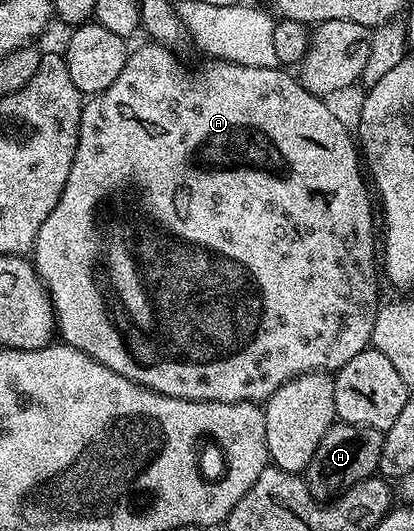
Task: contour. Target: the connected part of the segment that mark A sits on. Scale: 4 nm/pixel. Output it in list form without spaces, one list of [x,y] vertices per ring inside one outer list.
[[[148,41],[148,42],[145,42],[145,44],[146,44],[146,45],[145,45],[145,47],[140,47],[140,48],[138,48],[138,49],[137,49],[137,51],[136,51],[136,48],[135,48],[135,50],[133,50],[133,51],[132,51],[132,52],[131,52],[131,54],[129,54],[129,56],[128,56],[128,60],[127,60],[127,61],[126,61],[126,65],[125,65],[125,66],[124,66],[124,68],[123,68],[123,69],[122,69],[122,73],[118,73],[118,77],[117,77],[117,78],[116,78],[116,80],[115,80],[115,81],[114,81],[114,85],[110,85],[110,86],[109,86],[109,87],[108,87],[108,88],[107,88],[107,89],[105,89],[105,90],[104,90],[104,91],[101,91],[101,92],[100,92],[100,94],[98,94],[98,95],[93,95],[93,96],[91,96],[91,98],[89,98],[89,99],[88,99],[88,100],[87,100],[87,102],[85,102],[85,104],[84,104],[84,112],[83,112],[83,113],[82,113],[82,117],[81,117],[81,118],[80,118],[80,140],[79,140],[79,141],[78,141],[78,145],[77,145],[77,146],[76,146],[76,152],[75,152],[75,153],[74,153],[74,165],[70,165],[70,177],[69,177],[69,178],[68,178],[68,180],[67,180],[67,181],[66,181],[66,189],[62,189],[62,197],[58,197],[58,205],[54,205],[54,209],[53,209],[53,210],[52,210],[52,212],[51,212],[51,213],[50,213],[50,217],[46,217],[46,221],[42,221],[42,229],[38,229],[38,237],[37,237],[37,238],[36,238],[36,244],[34,244],[34,246],[33,246],[33,247],[32,247],[32,250],[31,250],[31,252],[30,252],[30,259],[31,259],[31,262],[32,262],[32,263],[33,263],[33,264],[34,264],[34,266],[35,266],[35,268],[36,268],[36,271],[37,271],[37,272],[38,272],[38,274],[39,274],[39,275],[40,275],[40,280],[41,280],[41,281],[43,281],[43,282],[44,282],[44,285],[45,285],[45,287],[47,287],[47,288],[48,288],[48,293],[49,293],[49,295],[51,295],[51,296],[52,296],[52,308],[53,308],[53,309],[54,309],[54,310],[55,310],[55,311],[56,311],[56,330],[57,330],[57,332],[58,332],[58,335],[59,335],[59,338],[60,338],[60,339],[61,339],[61,340],[63,340],[63,342],[65,342],[65,343],[69,343],[69,345],[70,345],[70,346],[71,346],[71,347],[73,347],[73,348],[74,348],[74,349],[78,349],[78,350],[79,350],[79,351],[85,351],[85,353],[87,353],[87,354],[88,354],[88,355],[89,355],[89,356],[90,356],[90,357],[94,357],[94,361],[98,361],[98,362],[99,362],[99,363],[101,363],[101,364],[102,364],[102,365],[106,365],[106,369],[114,369],[114,373],[118,373],[118,374],[119,374],[119,375],[121,375],[121,376],[122,376],[122,377],[126,377],[126,378],[127,378],[127,379],[129,379],[129,380],[130,380],[130,381],[134,381],[134,382],[135,382],[135,383],[141,383],[141,384],[142,384],[142,385],[143,385],[143,387],[148,387],[148,388],[150,388],[150,389],[151,389],[151,390],[152,390],[152,391],[157,391],[157,392],[158,392],[158,393],[162,393],[162,394],[163,394],[163,395],[169,395],[169,396],[170,396],[170,397],[178,397],[178,398],[179,398],[179,399],[189,399],[189,400],[190,400],[190,401],[222,401],[222,402],[223,402],[223,403],[258,403],[258,404],[263,404],[263,403],[264,403],[264,402],[265,402],[265,401],[267,401],[267,399],[268,399],[268,398],[269,398],[269,397],[271,397],[271,395],[272,395],[272,394],[273,394],[273,393],[274,393],[274,392],[276,392],[276,391],[277,391],[277,389],[278,389],[278,388],[280,388],[280,387],[281,387],[281,385],[282,385],[282,384],[284,384],[284,383],[285,383],[285,382],[286,382],[286,381],[290,381],[290,380],[291,380],[291,379],[293,379],[293,378],[294,378],[294,376],[296,376],[296,375],[306,375],[306,374],[309,374],[309,373],[335,373],[335,372],[337,372],[337,371],[339,371],[339,370],[340,370],[340,367],[341,367],[341,366],[342,366],[342,365],[346,365],[346,361],[350,361],[350,357],[358,357],[358,353],[362,353],[362,352],[363,352],[363,351],[367,351],[367,350],[369,350],[369,347],[370,347],[370,344],[371,344],[371,342],[372,342],[372,330],[373,330],[373,329],[374,329],[374,321],[375,321],[375,320],[376,320],[376,312],[377,312],[377,311],[379,311],[379,310],[380,310],[380,308],[381,308],[381,306],[382,306],[382,298],[381,298],[381,299],[380,299],[380,287],[379,287],[379,285],[378,285],[378,284],[376,284],[376,271],[377,271],[377,275],[378,275],[378,227],[377,227],[377,224],[376,224],[376,227],[375,227],[375,225],[374,225],[374,224],[372,224],[372,203],[373,203],[373,207],[374,207],[374,199],[373,199],[373,196],[372,196],[372,195],[371,195],[371,194],[370,194],[370,191],[369,191],[369,195],[370,195],[370,196],[368,196],[368,191],[367,191],[367,189],[366,189],[366,188],[364,188],[364,179],[365,179],[365,183],[366,183],[366,175],[365,175],[365,172],[364,172],[364,171],[363,171],[363,170],[362,170],[362,155],[361,155],[361,152],[360,152],[360,151],[359,151],[359,150],[358,150],[358,143],[357,143],[357,140],[356,140],[356,139],[355,139],[355,138],[354,138],[354,135],[353,135],[353,132],[352,132],[352,135],[351,135],[351,133],[350,133],[350,132],[348,132],[348,131],[347,131],[347,129],[346,129],[346,128],[344,128],[344,123],[343,123],[343,121],[342,121],[342,120],[340,120],[340,119],[339,119],[339,117],[338,117],[338,116],[336,116],[336,115],[335,115],[335,113],[334,113],[334,112],[332,112],[332,111],[331,111],[331,109],[330,109],[330,108],[328,108],[328,107],[327,107],[327,105],[326,105],[326,104],[324,104],[324,103],[327,103],[327,102],[325,102],[325,100],[324,100],[324,99],[323,99],[323,98],[321,98],[321,96],[318,96],[318,95],[315,95],[315,94],[314,94],[314,93],[310,93],[310,92],[309,92],[309,91],[308,91],[308,90],[306,90],[306,89],[305,89],[305,87],[304,87],[304,86],[303,86],[303,85],[302,85],[302,84],[300,84],[300,81],[299,81],[299,78],[297,78],[297,76],[296,76],[296,75],[295,75],[295,74],[292,74],[292,73],[289,73],[289,72],[288,72],[288,71],[287,71],[287,70],[284,70],[284,69],[281,69],[281,68],[280,68],[280,67],[251,67],[251,66],[250,66],[250,65],[238,65],[238,64],[237,64],[237,63],[228,63],[228,62],[227,62],[227,61],[225,61],[225,59],[218,59],[218,60],[215,60],[215,61],[208,61],[208,64],[206,64],[206,65],[205,65],[205,67],[204,67],[204,72],[202,72],[202,73],[201,73],[201,75],[195,75],[195,73],[194,73],[194,72],[192,72],[192,71],[191,71],[191,69],[190,69],[190,68],[188,68],[188,67],[183,67],[183,65],[182,65],[182,64],[180,64],[180,63],[179,63],[179,61],[178,61],[178,60],[176,60],[176,59],[175,59],[175,57],[174,57],[174,56],[172,56],[172,51],[173,51],[173,48],[172,48],[172,47],[171,47],[171,46],[168,46],[168,45],[165,45],[165,44],[162,44],[162,43],[158,43],[158,42],[155,42],[155,41]]]

